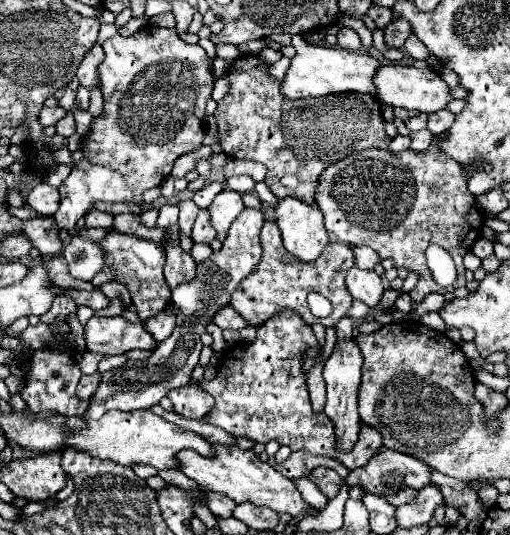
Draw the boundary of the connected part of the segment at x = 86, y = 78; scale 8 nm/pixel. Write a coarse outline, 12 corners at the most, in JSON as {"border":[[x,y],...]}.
{"border":[[95,44],[77,68],[77,80],[85,88],[97,88],[97,66],[105,56]]}

